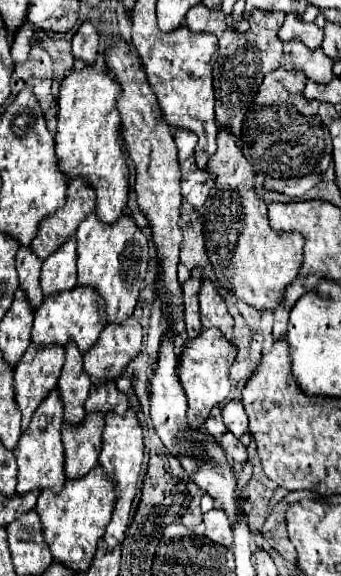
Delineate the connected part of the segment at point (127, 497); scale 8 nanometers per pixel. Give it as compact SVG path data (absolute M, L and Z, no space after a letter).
M128 409L126 415L118 415L118 413L106 413L106 427L102 433L102 451L100 451L100 459L98 463L106 469L106 473L112 477L112 481L116 483L118 489L118 501L112 513L112 521L106 527L104 539L108 543L108 549L114 549L122 539L124 533L128 529L128 525L132 523L132 501L136 495L136 483L138 483L138 473L142 467L142 459L144 459L144 443L142 443L142 427L138 423L136 411Z

